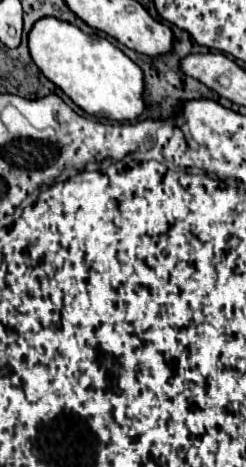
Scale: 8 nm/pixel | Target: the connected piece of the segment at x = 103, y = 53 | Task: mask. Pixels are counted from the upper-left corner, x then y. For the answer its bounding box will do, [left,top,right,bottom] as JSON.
[28,16,142,120]

